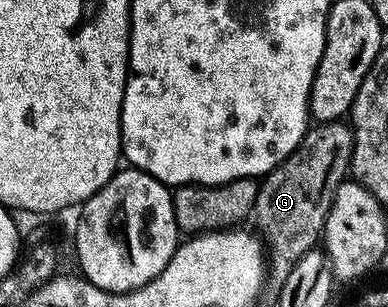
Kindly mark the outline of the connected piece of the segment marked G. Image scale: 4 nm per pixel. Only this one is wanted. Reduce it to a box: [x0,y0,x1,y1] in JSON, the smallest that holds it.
[252,123,353,283]

